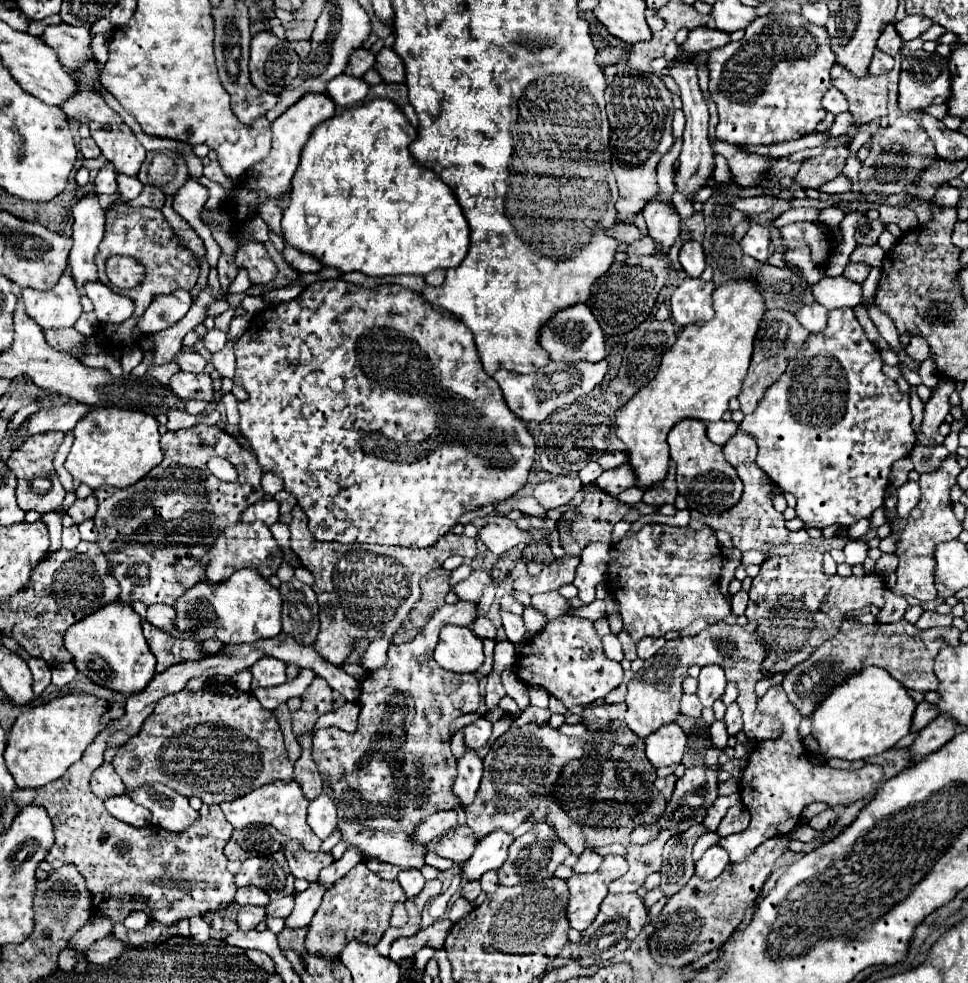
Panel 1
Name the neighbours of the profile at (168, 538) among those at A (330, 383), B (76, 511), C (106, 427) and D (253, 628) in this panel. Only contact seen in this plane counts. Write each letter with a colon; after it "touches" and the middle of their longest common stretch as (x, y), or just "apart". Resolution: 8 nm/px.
A: touches (257, 463)
B: touches (97, 504)
C: touches (141, 477)
D: touches (186, 591)

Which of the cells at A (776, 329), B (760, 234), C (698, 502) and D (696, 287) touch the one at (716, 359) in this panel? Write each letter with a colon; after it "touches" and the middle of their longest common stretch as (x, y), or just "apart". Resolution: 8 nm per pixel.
A: touches (752, 353)
B: touches (756, 259)
C: touches (675, 424)
D: touches (705, 320)

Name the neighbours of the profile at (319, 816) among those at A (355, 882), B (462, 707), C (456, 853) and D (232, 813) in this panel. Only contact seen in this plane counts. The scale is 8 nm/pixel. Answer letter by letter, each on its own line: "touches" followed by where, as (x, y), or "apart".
A: apart
B: touches (335, 805)
C: apart
D: touches (310, 826)

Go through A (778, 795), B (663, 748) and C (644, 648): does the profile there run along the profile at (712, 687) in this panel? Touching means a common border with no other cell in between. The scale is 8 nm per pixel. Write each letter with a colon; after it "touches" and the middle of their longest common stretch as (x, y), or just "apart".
A: apart
B: apart
C: apart

